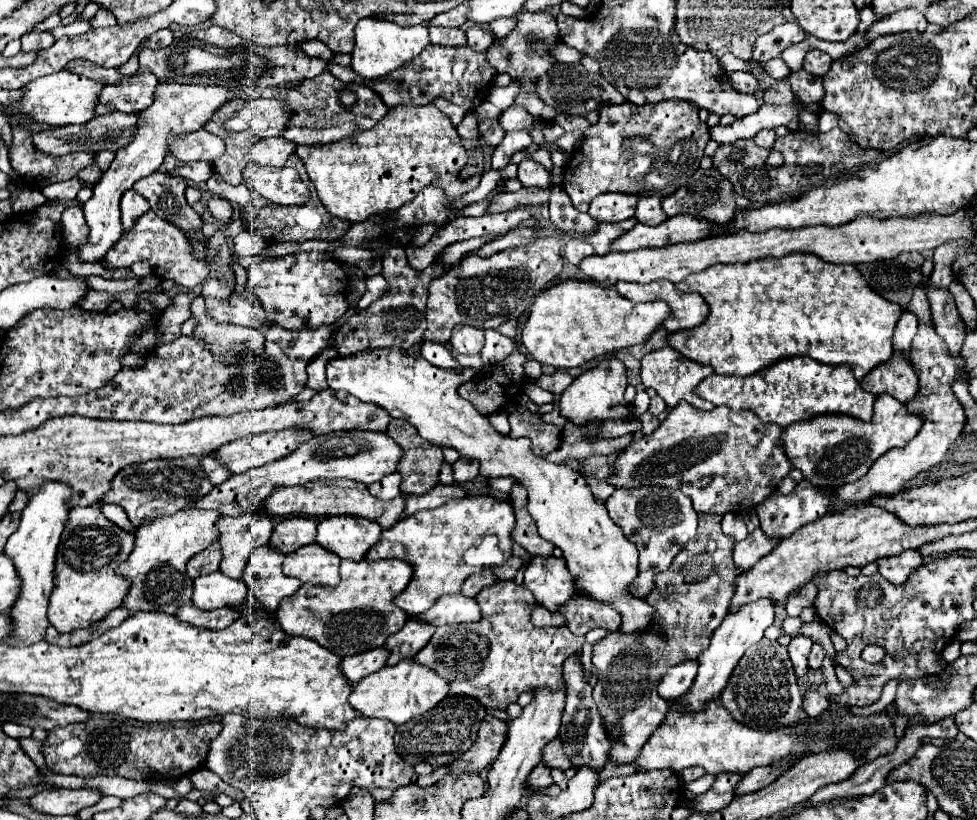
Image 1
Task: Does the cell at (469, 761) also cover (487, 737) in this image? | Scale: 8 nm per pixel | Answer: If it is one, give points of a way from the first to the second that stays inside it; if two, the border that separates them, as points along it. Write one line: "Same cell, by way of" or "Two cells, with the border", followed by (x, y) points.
Same cell, by way of (479, 753)

